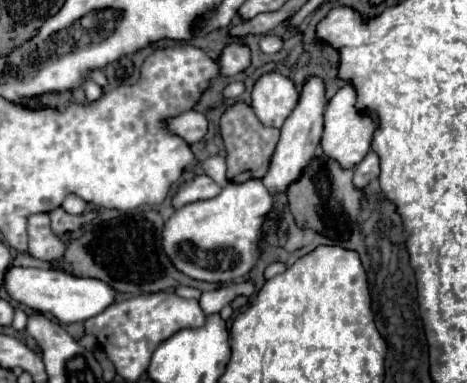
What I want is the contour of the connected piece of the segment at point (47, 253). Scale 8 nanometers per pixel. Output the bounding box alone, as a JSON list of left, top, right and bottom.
[28,213,64,259]

